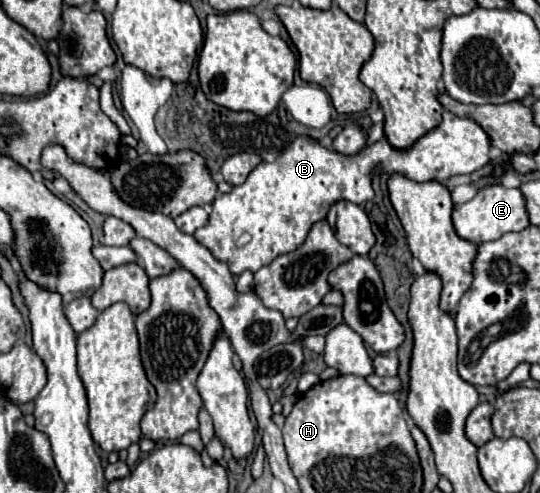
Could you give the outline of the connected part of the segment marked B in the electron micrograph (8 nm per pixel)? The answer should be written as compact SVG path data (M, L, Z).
M449 110L443 112L441 124L429 134L425 134L423 138L419 138L409 152L395 150L387 144L387 140L381 140L361 150L359 154L343 156L319 146L319 142L307 136L299 136L293 142L293 146L289 146L289 150L285 150L285 154L281 154L275 162L263 162L261 166L257 166L257 170L253 170L253 174L249 174L245 184L235 186L229 194L221 194L213 202L209 222L203 228L195 230L193 236L199 244L209 248L217 260L225 262L231 274L241 274L245 270L257 272L261 266L269 264L273 258L299 248L309 232L309 226L317 220L323 220L327 216L329 206L335 204L337 200L349 200L353 204L371 201L375 195L371 185L372 179L382 172L389 172L389 174L401 172L415 182L427 182L427 180L445 182L451 176L471 174L475 170L481 170L489 160L491 160L491 138L487 136L487 132L475 120L459 118Z

